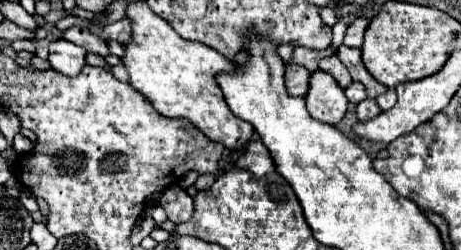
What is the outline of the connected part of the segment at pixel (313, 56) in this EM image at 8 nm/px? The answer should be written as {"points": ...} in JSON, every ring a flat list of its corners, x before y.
{"points":[[297,47,295,49,295,57,293,57,293,63,299,63,299,65,305,65,309,71,315,71,319,61,327,55,335,55,337,49,333,47,327,47,325,51,311,51,311,49,303,49,303,47]]}

